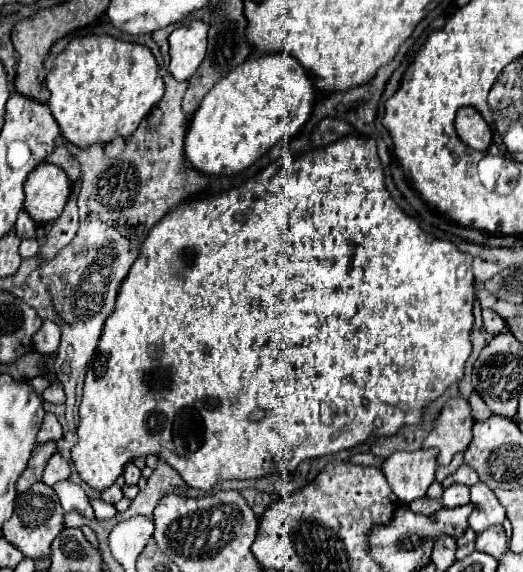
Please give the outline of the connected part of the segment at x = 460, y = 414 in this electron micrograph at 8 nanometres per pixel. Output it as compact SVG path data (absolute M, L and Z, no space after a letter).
M452 398L446 402L434 430L426 436L426 448L440 448L438 464L446 466L452 462L456 452L464 452L472 442L472 410L466 398Z

